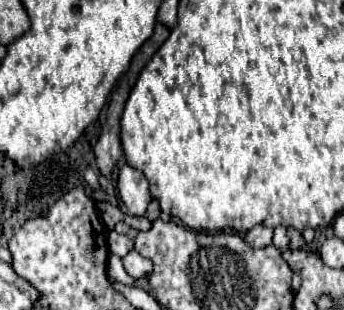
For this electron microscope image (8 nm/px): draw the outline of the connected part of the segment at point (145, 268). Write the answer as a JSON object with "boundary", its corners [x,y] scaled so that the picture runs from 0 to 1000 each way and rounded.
{"boundary":[[[378,810],[355,842],[360,842],[360,868],[390,900],[419,900],[442,881],[442,842],[430,829],[413,829],[401,810]]]}

